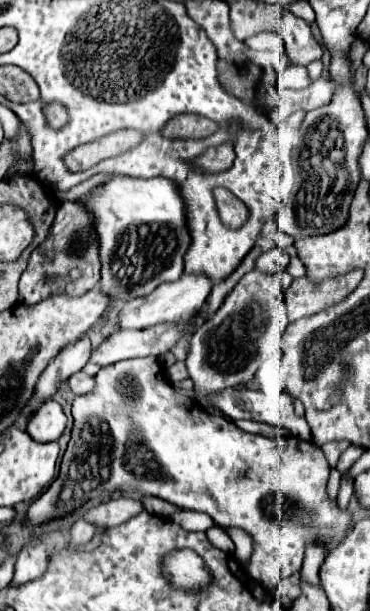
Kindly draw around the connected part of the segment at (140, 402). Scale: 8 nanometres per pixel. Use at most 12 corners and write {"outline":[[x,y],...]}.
{"outline":[[157,357],[73,399],[25,525],[139,491],[255,539],[271,591],[353,523],[321,447],[245,433]]}

